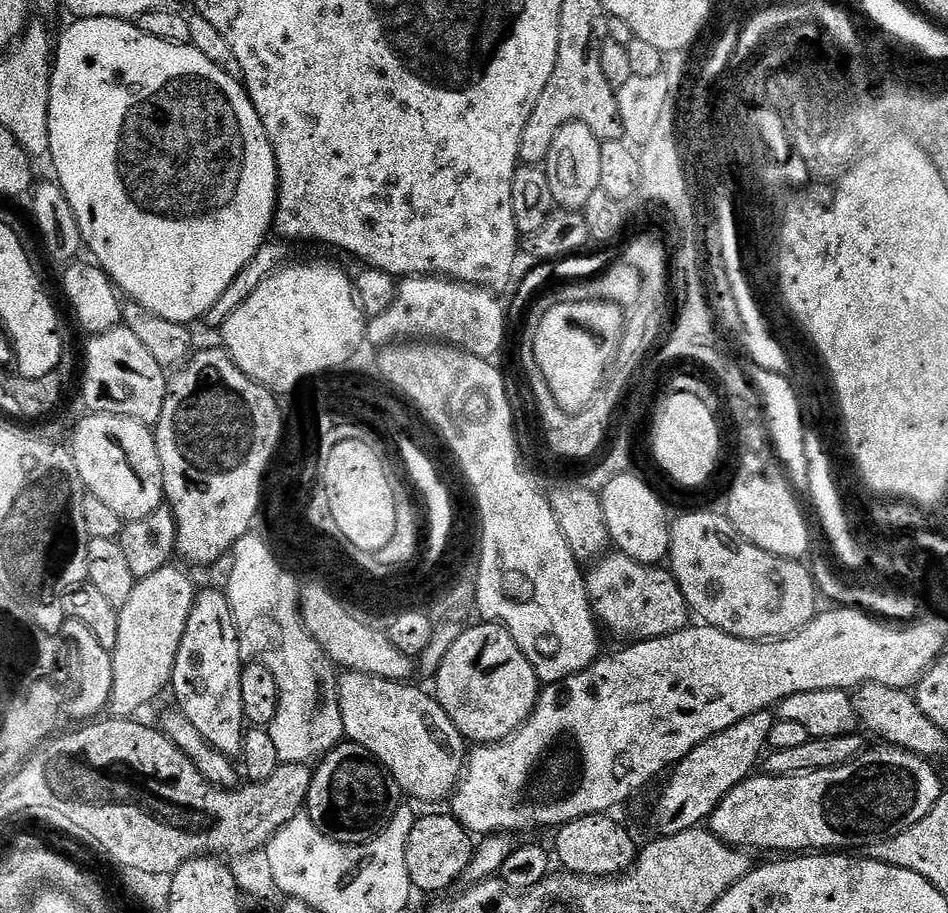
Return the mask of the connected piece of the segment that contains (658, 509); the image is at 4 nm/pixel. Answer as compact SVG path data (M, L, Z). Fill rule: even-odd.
M635 473L618 475L601 492L608 535L617 551L643 564L661 565L671 553L671 521L657 494Z

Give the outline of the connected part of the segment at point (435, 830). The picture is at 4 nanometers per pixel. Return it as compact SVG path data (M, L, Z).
M451 814L423 816L417 819L406 846L406 863L412 883L424 892L444 892L456 879L463 877L471 864L474 840L467 828Z

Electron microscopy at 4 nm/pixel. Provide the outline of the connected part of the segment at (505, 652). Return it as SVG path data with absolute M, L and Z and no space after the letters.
M480 622L484 624L476 624L473 626L465 627L464 633L450 648L450 652L446 654L446 658L441 664L439 671L435 674L434 683L436 683L436 692L434 691L435 699L443 708L445 715L451 721L452 727L455 729L465 741L470 740L477 745L483 746L486 744L496 744L500 740L507 740L522 727L526 721L532 716L532 711L536 709L536 703L540 701L542 695L542 682L536 676L534 666L526 658L526 654L522 654L522 650L518 650L518 642L514 642L514 638L508 633L507 628L499 622Z

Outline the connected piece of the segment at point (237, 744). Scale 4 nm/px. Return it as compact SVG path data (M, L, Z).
M208 588L205 592L203 589L197 595L196 605L192 607L192 617L184 635L184 645L180 647L176 659L170 688L173 693L176 691L175 703L178 709L194 724L206 743L231 758L239 757L244 751L246 721L242 702L242 674L245 667L246 656L242 651L240 631L232 613L232 604L221 589L220 592L216 588Z

